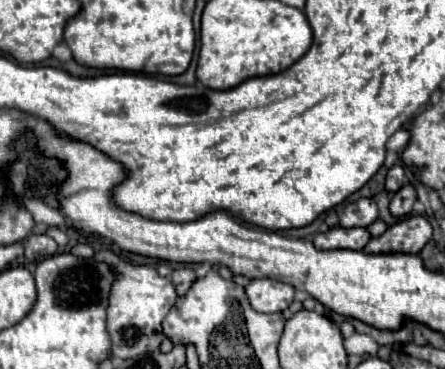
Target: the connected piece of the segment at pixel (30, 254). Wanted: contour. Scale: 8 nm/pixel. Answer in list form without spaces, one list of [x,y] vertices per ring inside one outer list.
[[[30,235],[30,237],[24,239],[22,247],[24,247],[26,259],[28,259],[28,261],[36,261],[38,255],[44,255],[44,253],[48,253],[48,257],[54,255],[58,245],[56,245],[56,241],[54,241],[52,237],[48,237],[48,235]]]

